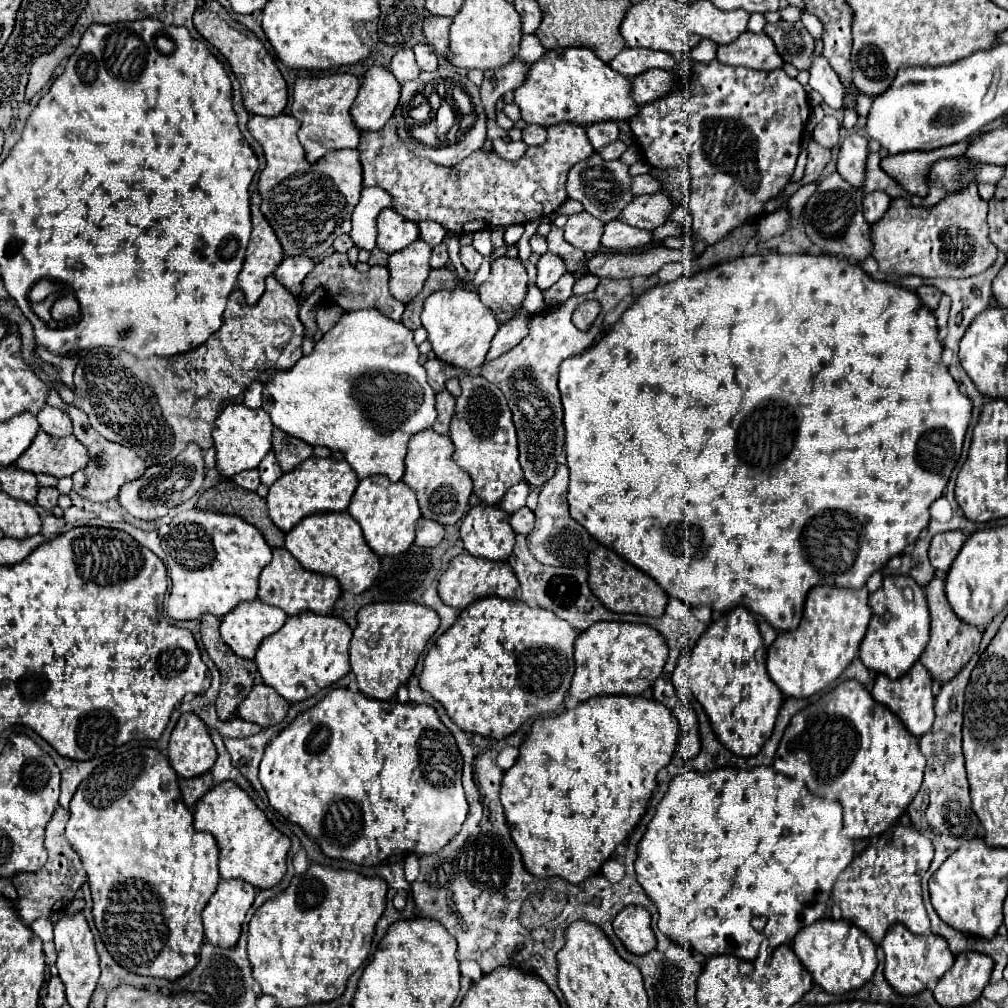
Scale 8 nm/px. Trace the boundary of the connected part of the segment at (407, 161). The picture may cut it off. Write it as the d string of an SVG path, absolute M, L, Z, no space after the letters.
M391 118L381 130L363 132L357 150L363 166L363 184L383 188L393 198L391 208L395 212L417 222L439 222L449 234L457 236L547 218L567 200L567 172L577 162L593 154L585 128L575 124L557 124L555 128L549 128L545 144L529 146L517 162L503 160L495 156L493 148L489 148L473 152L461 164L441 166L431 160L417 158L403 144L397 134L395 118Z

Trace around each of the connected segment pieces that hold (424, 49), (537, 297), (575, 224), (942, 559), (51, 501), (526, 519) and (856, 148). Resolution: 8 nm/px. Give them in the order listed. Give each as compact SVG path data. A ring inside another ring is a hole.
M417 44L413 50L415 50L415 58L417 58L417 64L421 70L427 70L427 72L437 70L437 66L439 66L437 54L429 44Z
M536 285L528 287L528 293L523 303L524 308L531 314L537 313L537 310L544 306L543 295Z
M579 212L579 214L569 216L565 224L565 240L587 254L593 254L601 250L603 231L604 223L601 220L587 216L587 212Z
M959 530L937 534L931 540L931 546L929 546L929 562L937 570L937 574L943 576L951 568L951 564L953 564L955 556L959 554L963 542L965 542L965 534L959 532Z
M39 488L39 494L37 494L37 504L51 510L57 506L57 498L59 498L59 492L57 488Z
M527 506L521 508L521 512L515 512L511 516L511 528L517 534L525 534L527 536L533 530L533 524L535 524L535 516L533 516L533 512Z
M859 134L847 136L841 144L837 172L843 176L843 180L847 180L855 188L861 188L863 182L865 182L867 154L869 154L867 140Z

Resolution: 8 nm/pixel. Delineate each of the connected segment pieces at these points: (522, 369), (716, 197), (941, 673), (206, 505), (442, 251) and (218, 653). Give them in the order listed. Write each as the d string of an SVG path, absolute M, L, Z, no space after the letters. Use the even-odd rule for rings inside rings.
M603 278L595 292L583 296L571 296L563 306L549 316L535 314L529 326L529 334L507 354L499 356L493 362L487 362L481 368L481 376L495 384L507 398L507 404L513 412L513 424L519 438L519 464L523 468L523 478L529 488L541 488L555 474L557 456L565 448L565 428L563 428L563 408L559 402L557 390L557 372L559 364L565 358L579 356L601 334L603 318L607 312L615 310L623 300L631 296L631 280L607 280ZM583 300L597 300L601 304L601 314L587 332L581 332L573 326L571 314Z
M719 60L709 64L689 64L699 76L703 76L703 96L695 100L683 100L683 96L667 96L667 100L655 100L655 104L641 106L639 114L629 120L637 138L637 146L643 158L655 168L687 166L691 170L691 202L693 208L693 236L715 244L723 240L733 228L755 222L765 202L775 198L791 180L799 152L805 122L811 114L809 98L803 86L789 78L783 70L761 72L725 66Z
M935 576L931 580L931 584L927 584L925 594L927 594L927 604L929 604L929 612L931 612L931 638L929 638L927 648L921 654L919 662L927 668L927 672L931 674L933 680L937 680L939 684L945 684L951 678L955 678L957 672L963 670L963 666L977 652L979 642L981 642L981 630L959 622L959 618L951 612L951 606L947 604L947 598L945 598L945 582L941 578Z
M221 480L213 488L201 494L197 500L199 510L213 510L219 514L233 514L243 518L247 524L255 526L265 542L271 548L281 548L285 542L285 534L271 524L267 516L267 504L263 498L259 498L255 492L243 490L237 484L231 484L231 480Z
M439 244L433 248L433 254L431 254L431 268L443 268L449 260L449 254L447 254L447 246L445 244Z
M203 616L201 618L201 634L203 634L203 646L209 654L209 658L215 662L215 666L221 672L221 690L219 690L219 696L217 696L217 716L219 716L219 720L231 720L237 714L239 704L249 696L249 692L253 688L257 666L255 666L253 660L237 658L231 652L231 648L227 648L227 644L221 640L221 634L219 634L219 618Z

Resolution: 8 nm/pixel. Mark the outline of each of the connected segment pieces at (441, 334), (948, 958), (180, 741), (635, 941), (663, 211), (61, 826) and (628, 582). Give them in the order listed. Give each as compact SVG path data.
M467 288L435 292L431 298L425 300L421 322L429 332L429 342L437 358L467 372L473 372L483 366L485 356L489 352L489 344L499 330L499 322L495 320L493 312L483 306L477 292Z
M895 924L895 928L887 932L881 948L885 950L885 978L901 996L923 992L929 982L939 980L953 966L955 960L941 936L915 936L913 932L907 932L907 928L903 928L901 924Z
M183 714L169 738L169 764L181 778L195 778L213 768L215 744L197 716Z
M623 908L613 920L613 930L617 938L623 942L623 946L637 956L651 952L657 944L655 934L651 930L651 916L645 908Z
M665 192L657 194L647 194L647 196L637 196L623 212L621 220L629 226L635 228L645 228L645 230L655 230L663 226L673 212L673 202Z
M59 806L45 828L45 848L49 854L47 864L35 874L17 874L13 878L13 884L15 884L17 894L19 894L17 912L25 924L31 924L37 918L49 918L51 914L65 910L67 904L73 900L75 892L87 882L79 854L73 850L73 846L65 838L67 820L69 820L69 812Z
M599 546L595 552L591 552L589 560L589 588L591 592L601 600L601 604L619 614L641 614L641 616L653 616L661 618L667 606L667 594L655 580L645 576L641 570L633 568L629 562L625 562L621 556L617 556L611 548Z

